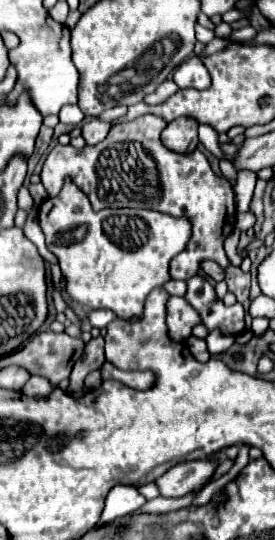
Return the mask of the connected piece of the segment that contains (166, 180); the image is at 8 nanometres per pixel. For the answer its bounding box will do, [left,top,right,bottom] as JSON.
[42,114,236,280]

